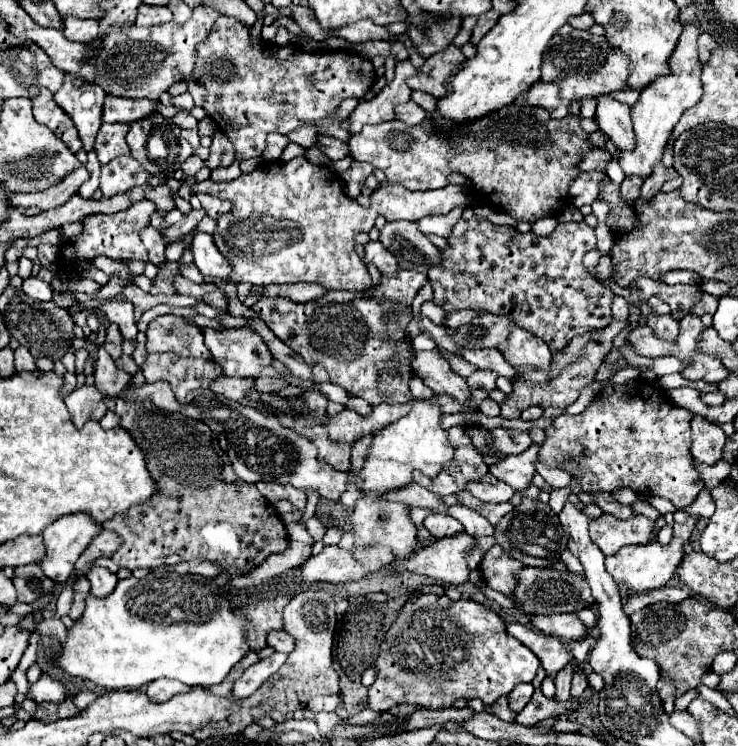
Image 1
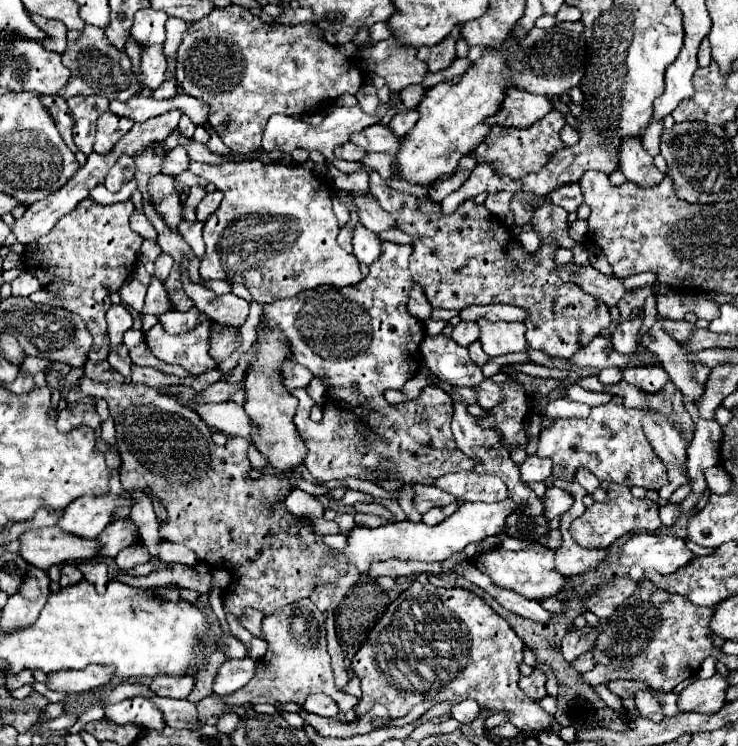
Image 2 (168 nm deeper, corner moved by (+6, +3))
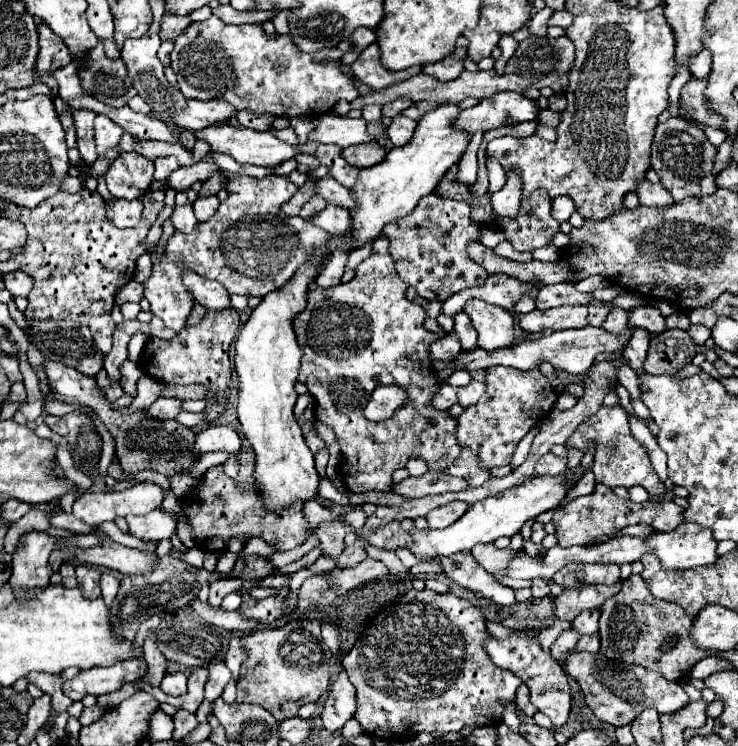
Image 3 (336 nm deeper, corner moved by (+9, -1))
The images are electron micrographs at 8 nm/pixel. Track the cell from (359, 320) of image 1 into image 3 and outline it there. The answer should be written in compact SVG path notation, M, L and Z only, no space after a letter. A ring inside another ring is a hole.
M383 235L373 241L371 255L357 267L355 277L345 285L335 285L331 289L317 289L309 287L307 295L307 309L297 315L295 319L295 333L297 341L303 349L301 357L301 371L299 381L307 385L309 393L313 395L317 407L315 417L321 423L327 423L339 439L340 462L339 476L350 491L389 491L391 489L391 473L407 465L411 457L423 457L429 469L445 471L455 457L461 453L457 449L455 439L455 419L447 415L447 411L437 411L429 405L433 395L437 393L437 381L431 375L431 361L427 357L429 343L447 335L447 331L427 331L423 327L425 309L407 299L407 283L401 281L393 267L393 259L387 251L389 239ZM377 385L399 385L407 393L405 411L395 411L393 417L387 421L367 421L363 417L365 403L369 401L371 393Z

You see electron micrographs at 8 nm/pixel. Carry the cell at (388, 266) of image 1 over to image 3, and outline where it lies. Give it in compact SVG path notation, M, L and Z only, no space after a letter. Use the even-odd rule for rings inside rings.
M327 205L323 211L319 211L313 217L313 223L319 225L323 231L331 233L331 235L347 235L349 233L349 225L351 225L351 217L349 217L347 209L335 207L335 205Z

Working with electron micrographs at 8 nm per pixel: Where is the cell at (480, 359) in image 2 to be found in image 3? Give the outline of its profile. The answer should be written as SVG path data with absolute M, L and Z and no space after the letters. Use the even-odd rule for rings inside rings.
M459 311L453 315L453 321L455 321L453 333L459 337L463 349L473 349L473 345L477 345L477 331L471 325L469 315L465 311Z

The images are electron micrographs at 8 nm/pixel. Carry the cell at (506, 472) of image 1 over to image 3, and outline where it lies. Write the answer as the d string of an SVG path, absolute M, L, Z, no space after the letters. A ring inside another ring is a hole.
M549 453L537 461L535 473L537 475L563 475L565 469L567 469L567 457L557 457Z

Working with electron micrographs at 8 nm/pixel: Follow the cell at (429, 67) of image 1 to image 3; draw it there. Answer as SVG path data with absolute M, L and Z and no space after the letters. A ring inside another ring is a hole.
M371 43L367 45L355 63L351 63L351 73L355 75L355 79L371 89L385 89L389 85L393 85L395 81L403 81L409 79L413 75L417 75L421 71L421 67L411 67L405 71L387 71L381 63L379 63L379 45Z

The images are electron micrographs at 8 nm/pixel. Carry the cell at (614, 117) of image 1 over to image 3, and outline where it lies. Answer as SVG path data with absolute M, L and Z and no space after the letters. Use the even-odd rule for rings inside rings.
M641 181L637 185L637 195L641 199L641 205L645 207L671 207L675 201L673 197L669 195L669 191L665 191L665 187L659 185L653 185L649 181Z

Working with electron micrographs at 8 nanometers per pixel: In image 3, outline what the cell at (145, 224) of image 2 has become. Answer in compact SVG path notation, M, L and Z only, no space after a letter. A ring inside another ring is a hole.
M109 199L107 203L107 217L115 227L135 227L141 221L143 203L139 199L123 201L123 199Z

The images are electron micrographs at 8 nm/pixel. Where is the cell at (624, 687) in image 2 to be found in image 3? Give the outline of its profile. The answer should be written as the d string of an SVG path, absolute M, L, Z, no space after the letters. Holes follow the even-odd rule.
M573 649L567 655L565 671L569 673L571 679L579 683L589 709L601 721L611 723L615 727L631 725L647 707L653 707L659 713L671 715L681 711L689 703L689 697L679 683L667 681L665 677L661 677L661 673L647 671L645 667L639 667L639 665L627 665L627 663L605 659L605 655L601 653L591 655L587 651Z

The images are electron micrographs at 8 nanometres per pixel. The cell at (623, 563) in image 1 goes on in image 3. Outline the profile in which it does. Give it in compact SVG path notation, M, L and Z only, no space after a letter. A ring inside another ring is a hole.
M683 523L667 533L655 533L647 543L663 567L693 569L717 561L717 539L713 539L713 531L695 523Z

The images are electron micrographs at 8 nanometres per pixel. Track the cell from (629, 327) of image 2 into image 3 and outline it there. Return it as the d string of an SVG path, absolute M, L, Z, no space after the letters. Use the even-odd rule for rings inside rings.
M611 309L603 321L603 329L611 331L611 333L621 333L621 331L625 331L625 327L629 327L627 311L625 309Z

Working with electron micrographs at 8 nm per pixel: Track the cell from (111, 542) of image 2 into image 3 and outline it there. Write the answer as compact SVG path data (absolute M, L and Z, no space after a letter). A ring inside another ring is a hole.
M161 509L151 511L149 515L129 515L127 517L131 535L139 539L169 539L177 529L177 517Z

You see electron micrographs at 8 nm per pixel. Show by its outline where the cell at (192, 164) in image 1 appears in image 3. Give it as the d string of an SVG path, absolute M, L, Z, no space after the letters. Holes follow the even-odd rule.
M159 157L155 159L155 179L157 181L167 181L169 175L179 169L179 163L175 157Z

